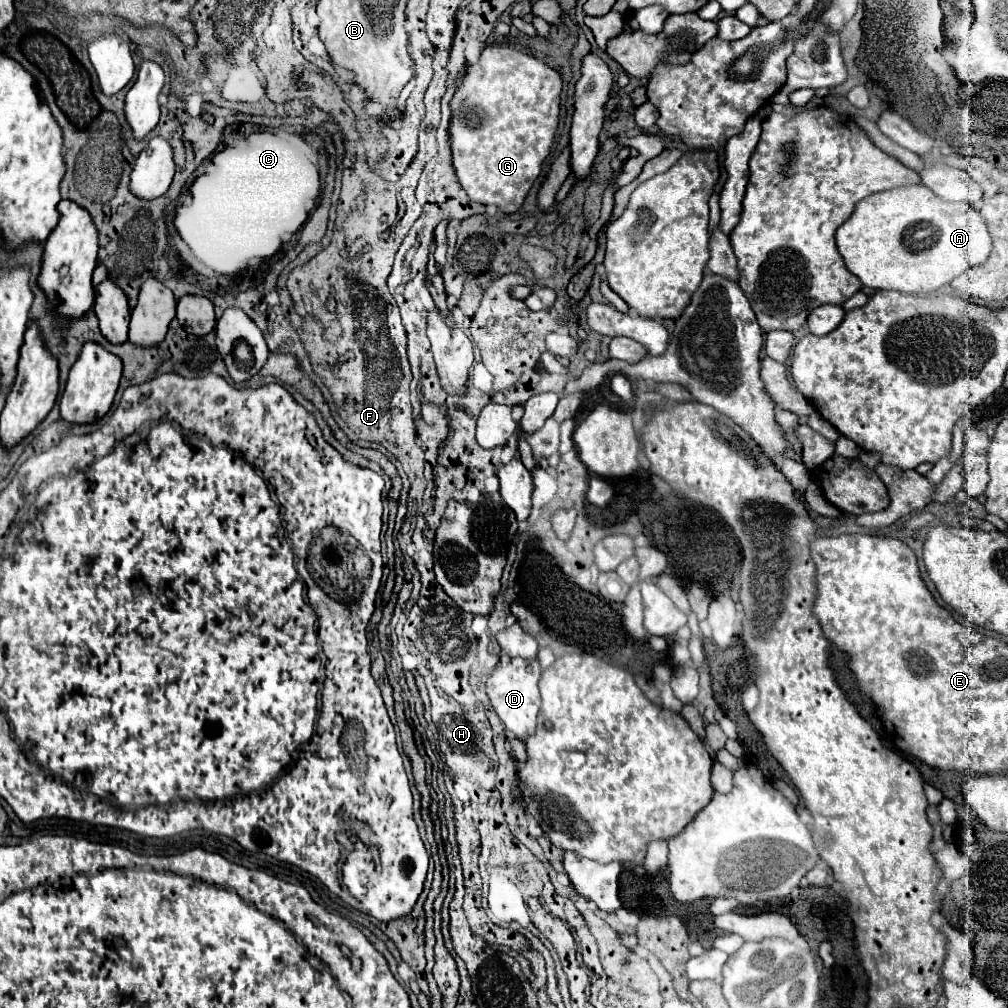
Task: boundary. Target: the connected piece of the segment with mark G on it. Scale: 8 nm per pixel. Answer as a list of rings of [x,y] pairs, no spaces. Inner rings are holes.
[[[487,46],[477,64],[467,64],[455,80],[455,94],[449,100],[451,152],[463,190],[473,202],[495,204],[503,212],[517,212],[529,188],[541,174],[541,164],[549,156],[555,128],[559,124],[561,74],[543,60],[517,52],[513,48]]]

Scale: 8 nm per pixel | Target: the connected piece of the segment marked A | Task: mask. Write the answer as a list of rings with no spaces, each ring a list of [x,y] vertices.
[[[923,184],[883,190],[863,198],[849,220],[835,232],[837,250],[847,270],[855,274],[871,290],[895,290],[903,294],[929,294],[949,284],[961,272],[985,262],[991,252],[991,238],[981,214],[967,202],[945,202]]]

